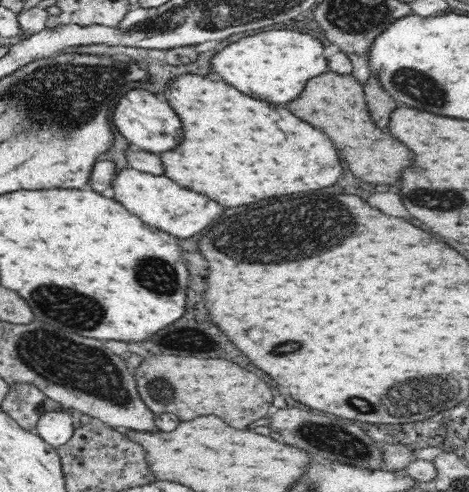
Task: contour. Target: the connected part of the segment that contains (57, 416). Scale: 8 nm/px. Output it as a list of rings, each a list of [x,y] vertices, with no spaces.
[[[50,410],[50,412],[44,412],[40,416],[34,430],[48,444],[58,448],[72,438],[75,428],[72,427],[69,410],[64,412],[61,412],[61,410]]]

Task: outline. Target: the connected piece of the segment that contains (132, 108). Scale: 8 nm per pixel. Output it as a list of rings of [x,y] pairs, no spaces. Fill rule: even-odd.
[[[140,86],[129,89],[117,100],[112,111],[112,124],[124,138],[128,139],[132,147],[137,149],[162,154],[180,144],[182,124],[178,115],[172,112],[172,107],[165,98],[154,95]]]

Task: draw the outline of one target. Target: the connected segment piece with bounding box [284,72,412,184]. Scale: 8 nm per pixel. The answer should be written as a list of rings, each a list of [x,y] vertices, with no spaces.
[[[324,72],[324,76],[320,74],[314,80],[308,80],[300,96],[288,102],[284,108],[310,126],[322,130],[334,142],[350,170],[370,184],[392,184],[400,180],[400,172],[412,164],[412,152],[408,152],[408,148],[404,148],[404,144],[392,136],[386,138],[386,134],[372,124],[366,110],[364,90],[351,74]]]

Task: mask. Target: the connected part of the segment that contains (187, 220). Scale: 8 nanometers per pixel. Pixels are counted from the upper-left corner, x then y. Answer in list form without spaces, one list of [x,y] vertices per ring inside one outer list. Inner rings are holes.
[[[132,167],[124,168],[120,172],[116,171],[111,188],[113,194],[110,197],[123,204],[140,220],[178,238],[194,236],[224,214],[224,208],[220,204],[212,202],[199,192],[181,187],[165,174],[156,176],[154,173],[142,172]]]

